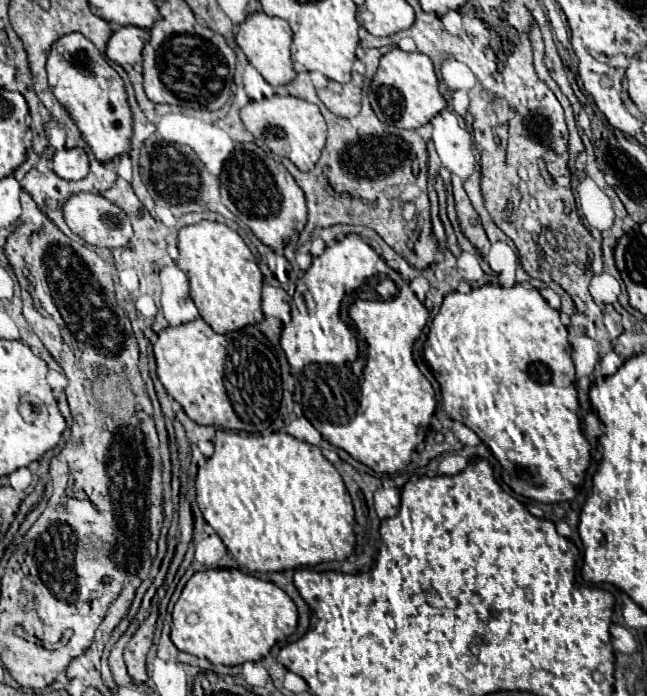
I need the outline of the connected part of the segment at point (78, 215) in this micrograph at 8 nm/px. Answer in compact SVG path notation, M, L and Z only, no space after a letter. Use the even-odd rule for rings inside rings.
M100 193L70 195L70 199L62 205L62 213L64 213L64 221L72 229L72 233L82 237L90 245L114 249L114 247L124 247L132 237L132 225L130 225L128 215Z

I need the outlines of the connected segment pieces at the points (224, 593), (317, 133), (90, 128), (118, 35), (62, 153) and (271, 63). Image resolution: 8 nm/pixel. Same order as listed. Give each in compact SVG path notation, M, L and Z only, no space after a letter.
M204 569L192 575L182 589L180 599L172 611L172 643L190 655L208 659L214 665L242 665L244 661L260 661L268 655L272 645L296 631L298 611L292 599L270 581L262 581L240 569Z
M272 95L260 101L250 101L240 109L240 119L260 145L280 157L288 157L300 171L314 169L320 159L326 143L326 123L316 105L292 95Z
M66 33L52 43L48 61L48 83L56 99L72 113L90 151L100 161L108 161L130 151L132 113L120 75L102 59L100 51L82 33Z
M128 25L112 33L106 45L106 55L118 65L142 63L142 47L148 41L148 31Z
M80 147L60 149L52 157L52 171L62 179L84 179L90 171L88 153Z
M262 11L258 13L250 13L246 17L246 21L242 21L236 27L236 35L234 35L238 47L244 51L244 55L248 57L248 61L256 67L256 71L270 83L270 85L284 85L290 83L294 79L294 67L292 67L292 59L290 59L290 43L292 43L292 29L284 19L278 17L270 17Z

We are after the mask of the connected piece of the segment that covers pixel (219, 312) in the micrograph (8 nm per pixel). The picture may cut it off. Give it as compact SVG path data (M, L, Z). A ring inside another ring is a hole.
M212 221L182 227L178 233L178 249L180 257L176 263L188 275L190 297L196 303L202 319L216 333L238 331L264 319L260 309L262 273L256 265L256 257L234 229Z

